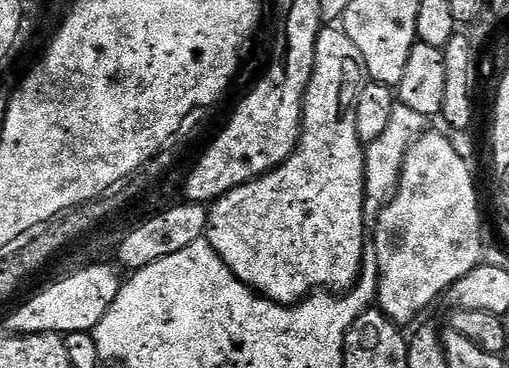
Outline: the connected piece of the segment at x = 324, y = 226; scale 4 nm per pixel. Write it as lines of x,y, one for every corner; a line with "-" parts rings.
324,27
317,35
317,51
313,63
313,75
309,79
309,87
303,96
303,122
299,125
299,143
295,150
289,155
289,159
283,165
279,165
263,177
254,177
249,183
229,191
224,197
219,198
208,208
207,231
205,239
221,255
225,267
233,271
233,275
241,283
255,290
260,297
266,297
268,301
275,301
278,305
294,305
310,297
316,291
346,291
355,284
365,260
363,254
363,204
367,198
367,184
363,178
363,154
365,152
364,142
359,140
356,133
355,104
357,95
362,91
368,80
365,59
361,59
361,51
357,51
357,43
349,39
349,35
341,27

